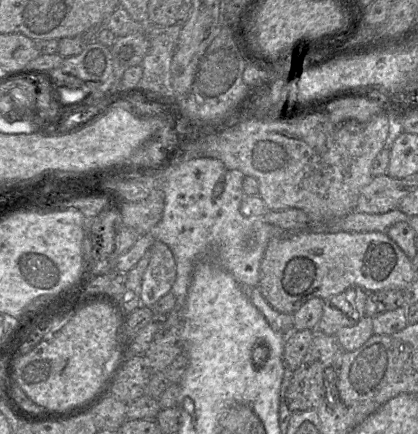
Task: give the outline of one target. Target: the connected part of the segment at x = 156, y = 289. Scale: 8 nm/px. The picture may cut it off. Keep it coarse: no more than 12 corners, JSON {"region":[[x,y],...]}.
{"region":[[161,241],[141,287],[141,305],[151,307],[171,292],[176,279],[172,251]]}

